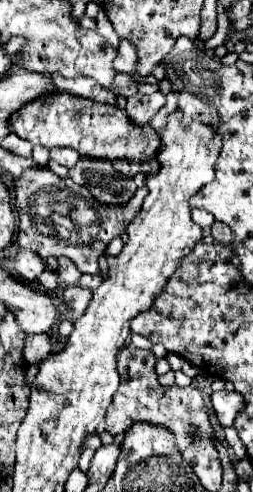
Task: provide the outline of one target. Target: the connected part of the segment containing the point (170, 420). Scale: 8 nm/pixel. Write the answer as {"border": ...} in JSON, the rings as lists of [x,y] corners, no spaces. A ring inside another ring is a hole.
{"border":[[[125,347],[117,355],[117,367],[119,367],[119,375],[121,375],[121,385],[119,385],[119,391],[113,395],[111,405],[107,409],[105,416],[107,433],[111,433],[111,435],[125,433],[133,423],[161,425],[175,435],[177,447],[179,447],[185,461],[187,461],[189,449],[213,449],[215,447],[211,441],[211,435],[215,431],[213,431],[213,425],[209,421],[209,411],[205,407],[201,391],[197,387],[193,387],[193,385],[189,385],[189,387],[177,387],[177,385],[163,387],[157,381],[155,357],[151,351]],[[191,425],[199,427],[199,435],[201,435],[199,445],[191,445],[187,439]]]}

